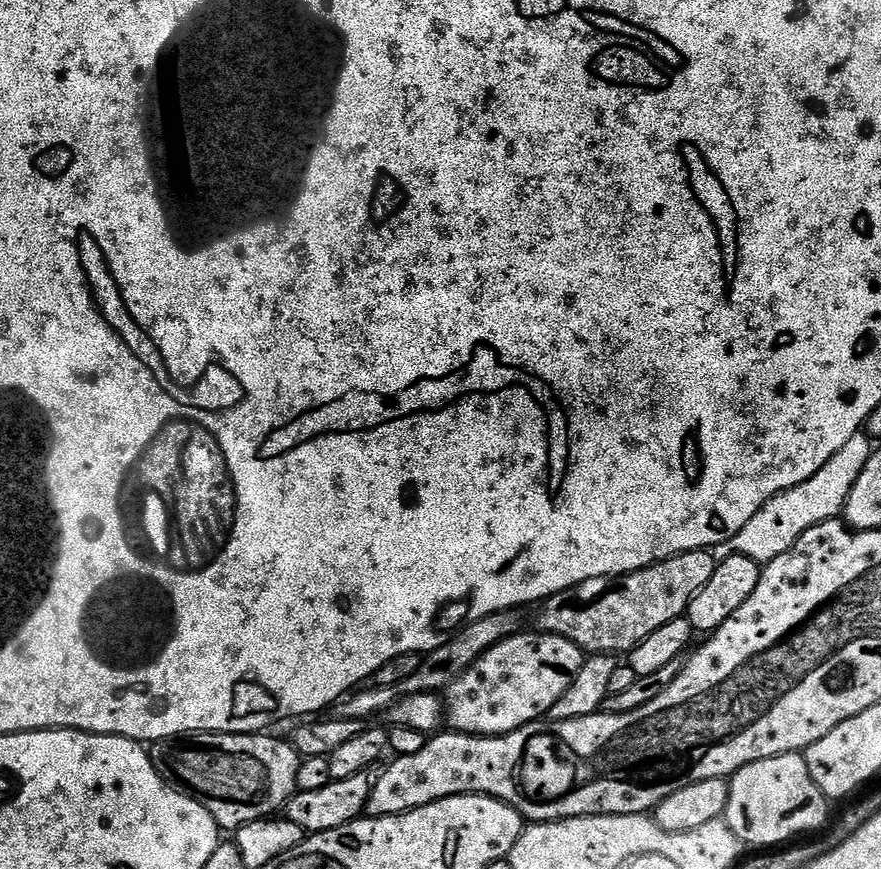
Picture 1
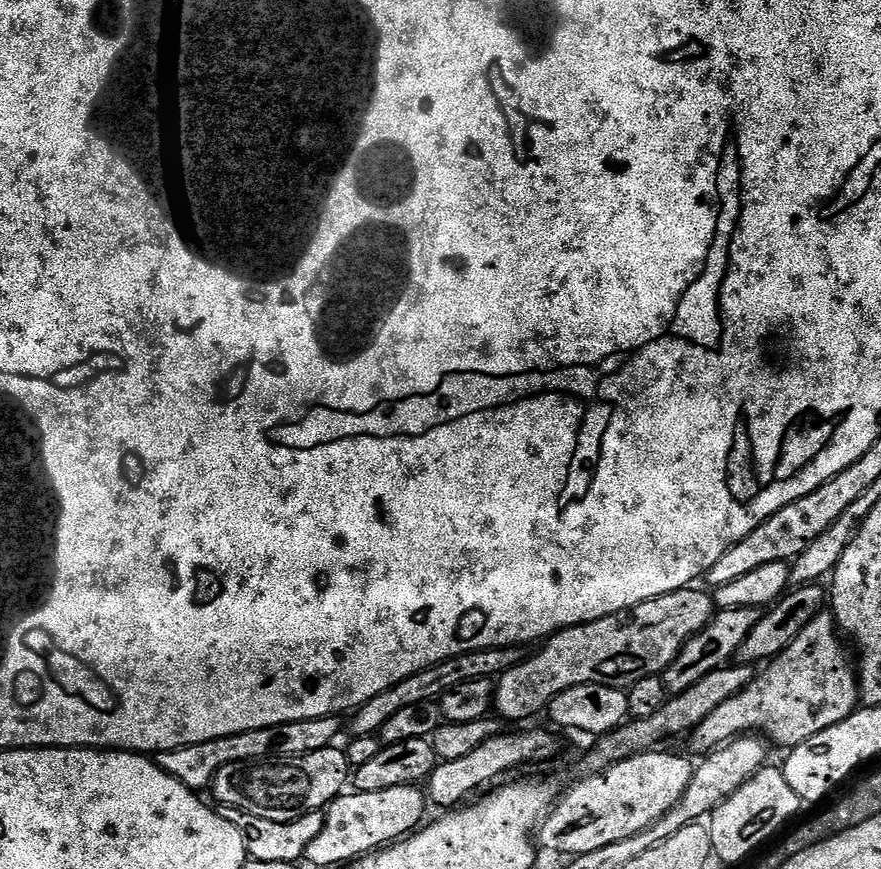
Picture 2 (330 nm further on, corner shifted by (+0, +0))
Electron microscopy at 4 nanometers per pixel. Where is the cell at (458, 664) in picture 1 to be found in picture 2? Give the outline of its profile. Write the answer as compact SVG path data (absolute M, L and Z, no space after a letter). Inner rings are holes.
M323 716L313 720L299 720L289 724L279 724L269 728L250 730L242 734L234 734L226 738L218 738L201 744L191 744L185 748L175 748L169 752L157 752L154 759L156 765L163 772L170 774L178 782L193 790L207 789L211 785L218 770L230 762L242 762L243 760L266 760L269 756L305 756L311 752L317 752L329 747L332 740L342 732L341 717Z

